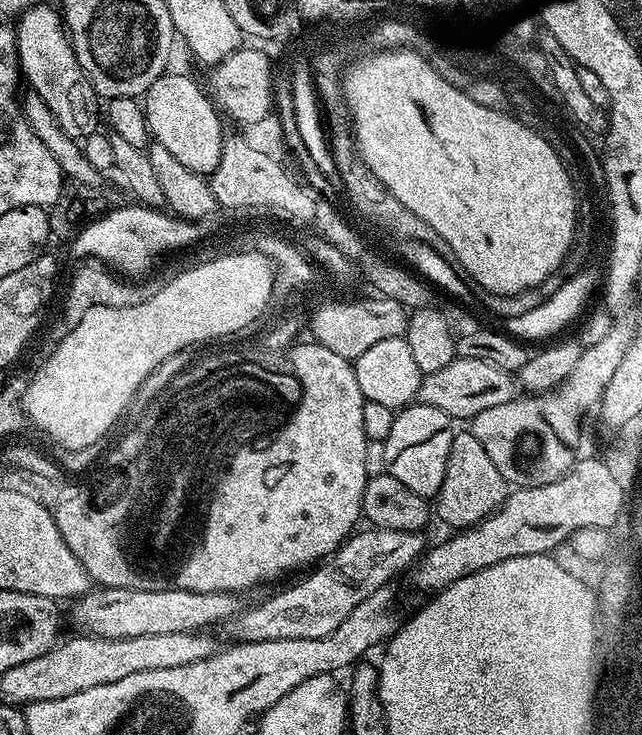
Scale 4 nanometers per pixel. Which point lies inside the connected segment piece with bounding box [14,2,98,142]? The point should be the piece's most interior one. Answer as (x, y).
(48, 64)

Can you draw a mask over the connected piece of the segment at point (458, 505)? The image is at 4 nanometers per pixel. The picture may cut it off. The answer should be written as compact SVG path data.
M470 430L457 431L450 442L450 454L446 458L446 474L442 478L442 486L434 497L435 519L437 516L442 523L449 524L449 529L452 530L472 528L496 511L503 504L505 498L508 497L509 491L508 481L502 478L502 474L498 474L498 466L494 466L494 461L490 459L490 454L486 454L482 442L478 442L478 438L474 438L474 434Z

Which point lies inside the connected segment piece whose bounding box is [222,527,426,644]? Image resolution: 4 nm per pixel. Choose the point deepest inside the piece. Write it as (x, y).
(366, 561)

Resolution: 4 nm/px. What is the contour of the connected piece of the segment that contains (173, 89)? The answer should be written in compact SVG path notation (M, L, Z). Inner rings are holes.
M172 75L159 76L142 97L151 139L166 146L166 150L186 166L186 170L211 174L222 158L226 139L226 131L220 125L221 113L203 87L200 89L188 76Z

